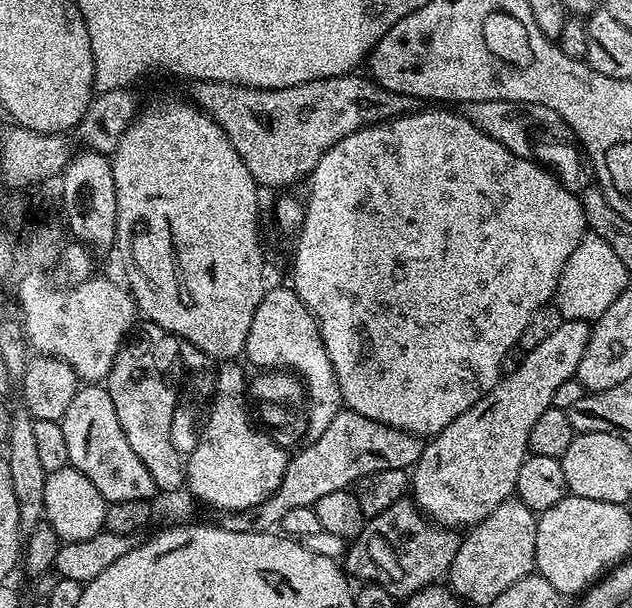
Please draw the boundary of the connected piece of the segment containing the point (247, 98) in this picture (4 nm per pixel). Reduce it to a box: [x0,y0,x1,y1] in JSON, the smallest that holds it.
[189,72,417,188]

